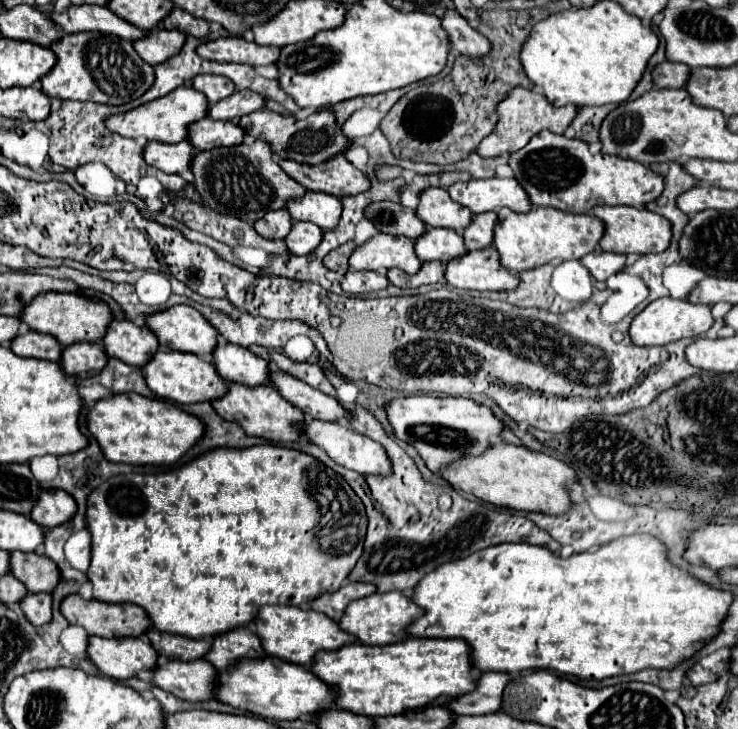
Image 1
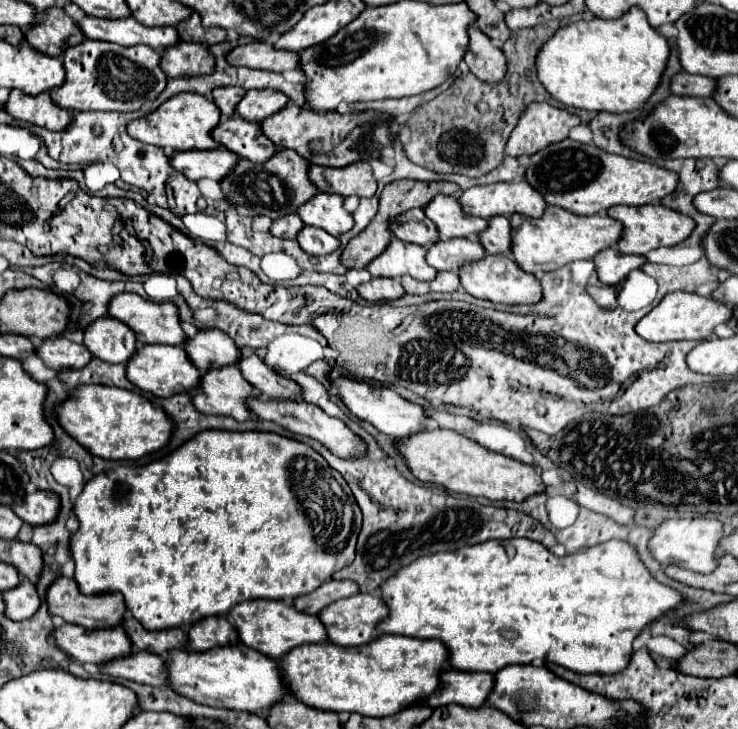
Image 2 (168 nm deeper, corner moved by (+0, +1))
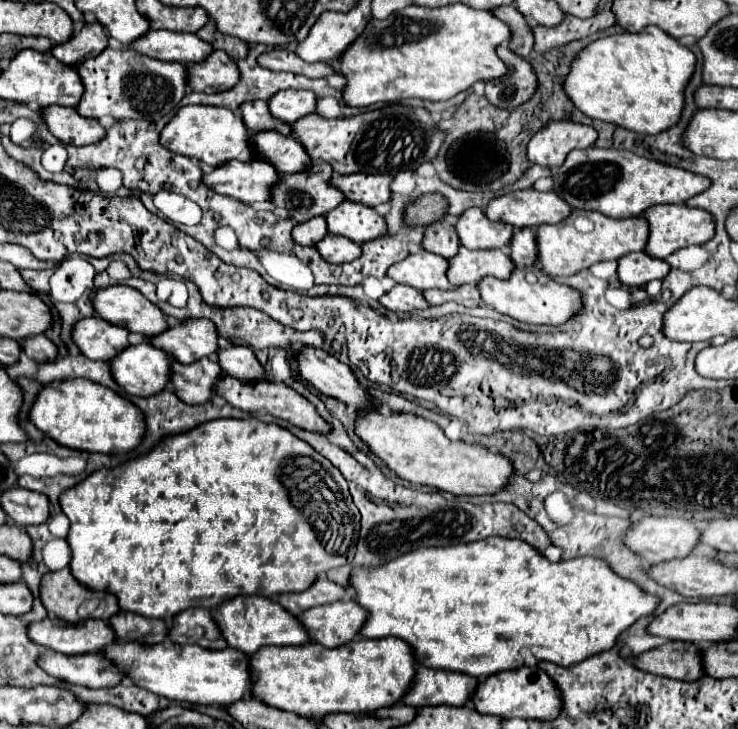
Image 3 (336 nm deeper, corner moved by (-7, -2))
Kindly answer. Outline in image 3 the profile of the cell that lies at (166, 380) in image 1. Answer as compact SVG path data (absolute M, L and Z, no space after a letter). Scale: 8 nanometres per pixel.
M150 342L124 348L110 362L112 378L130 396L148 398L170 382L170 358Z

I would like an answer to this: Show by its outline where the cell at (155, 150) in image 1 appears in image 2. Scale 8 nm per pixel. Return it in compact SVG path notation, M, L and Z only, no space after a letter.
M213 149L213 151L179 151L169 157L169 163L175 171L183 173L187 179L223 179L233 165L237 163L237 155L227 149Z

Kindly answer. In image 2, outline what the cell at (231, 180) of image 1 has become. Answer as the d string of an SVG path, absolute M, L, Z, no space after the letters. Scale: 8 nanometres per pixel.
M279 149L277 155L273 155L265 163L253 163L245 157L239 157L233 171L225 179L221 179L219 185L227 201L235 207L241 207L241 211L249 215L267 215L271 219L279 219L295 213L299 205L307 203L317 193L307 177L307 169L309 163L303 161L295 151Z

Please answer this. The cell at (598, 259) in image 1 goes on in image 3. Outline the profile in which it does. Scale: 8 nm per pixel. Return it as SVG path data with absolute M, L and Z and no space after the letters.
M632 252L618 260L618 276L626 286L646 286L650 280L664 278L670 272L670 264L660 258L652 258L646 252Z

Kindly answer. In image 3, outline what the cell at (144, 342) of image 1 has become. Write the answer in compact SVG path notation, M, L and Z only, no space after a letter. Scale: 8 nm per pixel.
M90 316L76 322L72 340L90 360L110 362L120 350L124 350L124 346L128 346L128 334L130 332L122 326L114 326L98 316Z

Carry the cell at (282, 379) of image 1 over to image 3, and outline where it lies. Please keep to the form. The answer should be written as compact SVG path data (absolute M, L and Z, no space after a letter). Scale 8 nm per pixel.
M228 344L228 346L222 346L216 352L216 356L218 356L220 368L226 374L230 374L242 382L264 380L264 368L260 366L260 362L256 360L254 352L248 346Z

